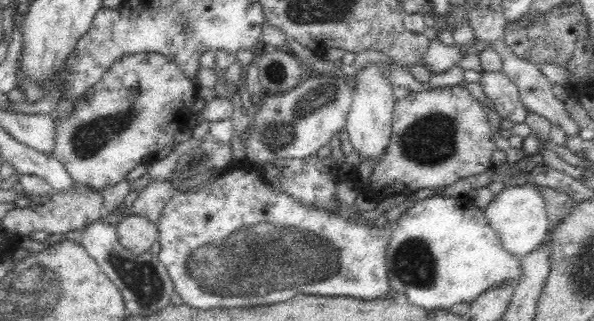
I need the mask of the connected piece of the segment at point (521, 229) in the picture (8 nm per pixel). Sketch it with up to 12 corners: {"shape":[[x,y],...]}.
{"shape":[[507,185],[484,208],[503,247],[520,258],[549,232],[532,185]]}

